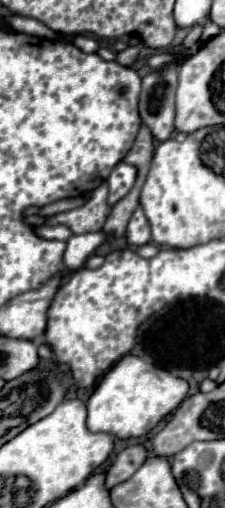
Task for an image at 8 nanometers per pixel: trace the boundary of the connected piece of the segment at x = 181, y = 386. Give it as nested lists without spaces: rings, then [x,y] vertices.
[[[127,354],[101,380],[87,402],[87,426],[93,432],[107,432],[117,438],[139,438],[149,434],[187,396],[189,384],[165,368],[147,364],[139,356]]]

